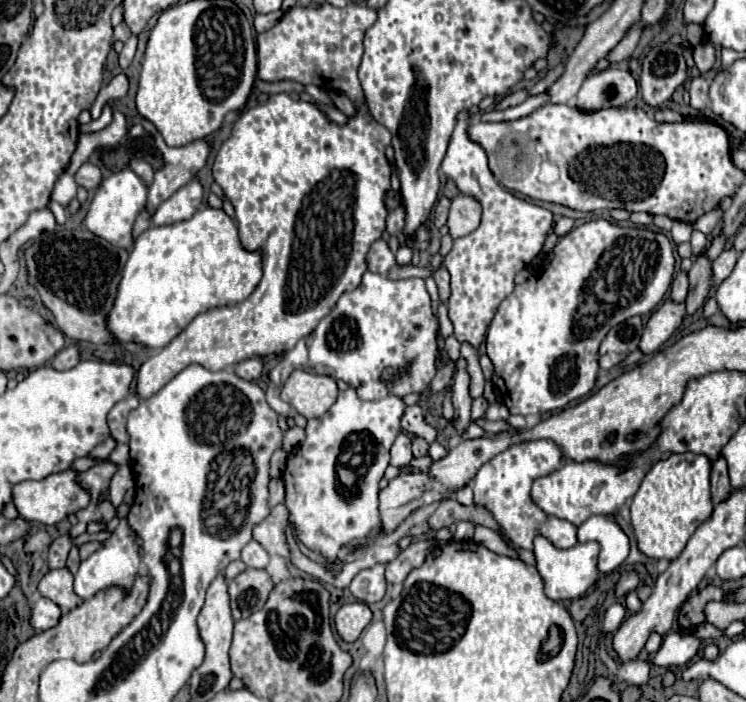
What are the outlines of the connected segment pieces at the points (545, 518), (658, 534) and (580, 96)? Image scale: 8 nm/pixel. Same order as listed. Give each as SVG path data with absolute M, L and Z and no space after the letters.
M527 440L509 446L477 470L473 478L475 504L481 504L491 512L491 516L499 524L501 536L507 540L509 546L533 550L535 536L545 536L553 546L561 550L567 550L577 544L577 528L573 524L545 514L531 500L531 484L537 478L557 470L563 462L563 452L553 440Z
M685 452L653 464L645 474L631 502L631 524L639 550L649 558L675 560L693 532L711 516L713 500L709 492L711 462L707 456Z
M607 68L587 76L577 92L575 108L581 112L597 112L611 106L625 106L637 96L637 82L627 68Z

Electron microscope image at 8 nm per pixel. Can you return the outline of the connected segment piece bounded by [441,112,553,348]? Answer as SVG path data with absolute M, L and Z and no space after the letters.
M461 112L459 124L455 126L441 170L451 178L461 194L473 196L481 208L481 224L475 232L453 240L453 248L445 256L445 268L451 276L451 296L447 300L449 320L455 328L455 338L459 342L471 342L475 348L485 340L489 320L497 310L497 304L513 292L515 276L531 262L553 228L553 214L541 206L525 202L509 192L505 192L493 178L485 150L471 142L467 136L467 112Z

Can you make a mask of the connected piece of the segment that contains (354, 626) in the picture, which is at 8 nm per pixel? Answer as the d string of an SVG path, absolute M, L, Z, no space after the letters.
M349 602L337 610L335 628L341 640L355 642L363 632L363 628L369 624L369 620L371 620L371 610L367 608L367 604Z

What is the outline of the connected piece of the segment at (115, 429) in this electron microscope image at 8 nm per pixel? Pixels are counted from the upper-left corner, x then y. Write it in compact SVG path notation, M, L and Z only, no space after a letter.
M129 394L125 400L117 402L117 404L111 408L111 412L109 412L109 416L107 416L107 424L109 424L111 436L113 436L117 442L127 442L127 440L129 440L129 436L127 436L127 432L125 432L125 420L127 420L129 410L135 410L137 406L139 406L137 396Z

